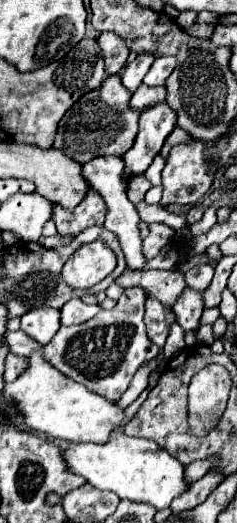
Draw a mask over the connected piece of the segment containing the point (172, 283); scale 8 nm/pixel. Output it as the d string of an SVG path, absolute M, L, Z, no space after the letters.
M172 269L172 271L124 271L114 283L122 285L122 287L132 287L132 285L140 285L144 289L148 289L148 293L152 297L156 297L158 301L162 301L166 307L172 305L172 301L176 299L176 295L180 295L186 287L182 271L180 269Z

